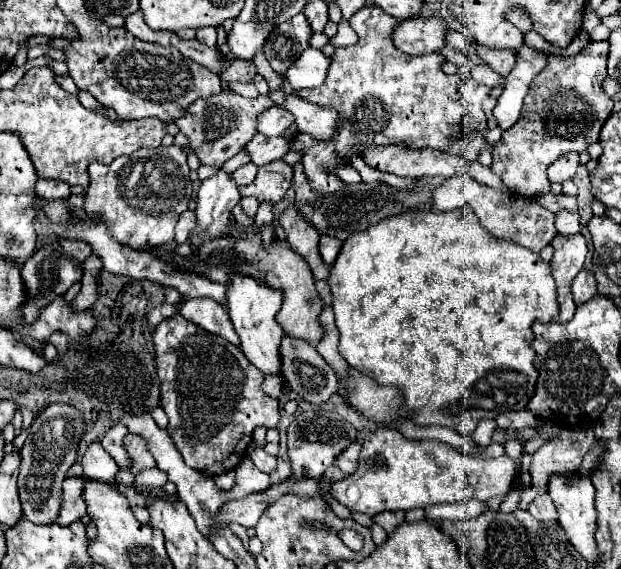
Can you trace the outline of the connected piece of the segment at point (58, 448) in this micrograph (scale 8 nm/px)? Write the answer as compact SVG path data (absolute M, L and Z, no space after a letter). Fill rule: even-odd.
M53 403L41 413L41 417L33 425L35 425L33 431L21 449L23 465L19 471L19 497L25 519L37 525L49 525L55 523L59 517L61 495L63 495L61 483L69 467L77 459L77 447L87 431L87 421L83 413L73 405Z

